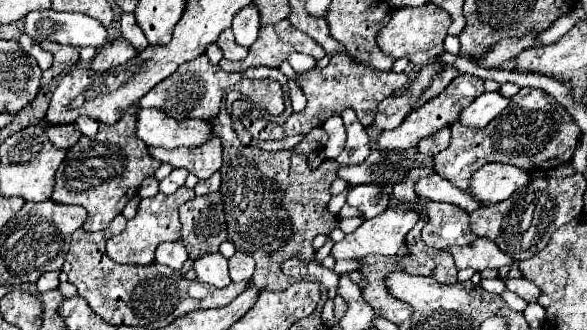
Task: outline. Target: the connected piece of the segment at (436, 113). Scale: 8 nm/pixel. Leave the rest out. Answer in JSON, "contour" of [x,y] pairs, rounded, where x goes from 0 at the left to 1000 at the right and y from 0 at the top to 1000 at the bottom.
{"contour":[[[804,224],[777,230],[777,236],[756,267],[756,279],[753,279],[750,291],[743,291],[739,303],[733,303],[733,315],[726,315],[726,321],[719,321],[719,327],[698,339],[698,345],[692,352],[692,364],[688,364],[678,388],[671,388],[671,394],[664,394],[664,400],[651,400],[651,406],[647,406],[647,424],[644,424],[647,448],[654,448],[654,455],[698,455],[698,448],[709,448],[716,424],[722,424],[722,418],[743,406],[750,388],[760,388],[760,382],[770,382],[773,370],[780,370],[787,327],[794,327],[797,315],[804,315],[821,279],[825,279],[821,236],[804,230]]]}

